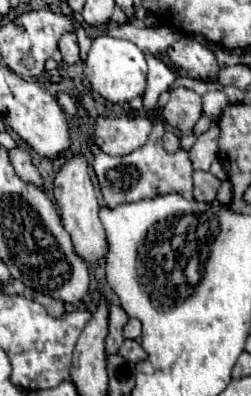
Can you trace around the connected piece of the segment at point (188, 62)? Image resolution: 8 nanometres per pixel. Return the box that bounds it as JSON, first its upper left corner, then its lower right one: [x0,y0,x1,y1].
[168,37,220,77]

